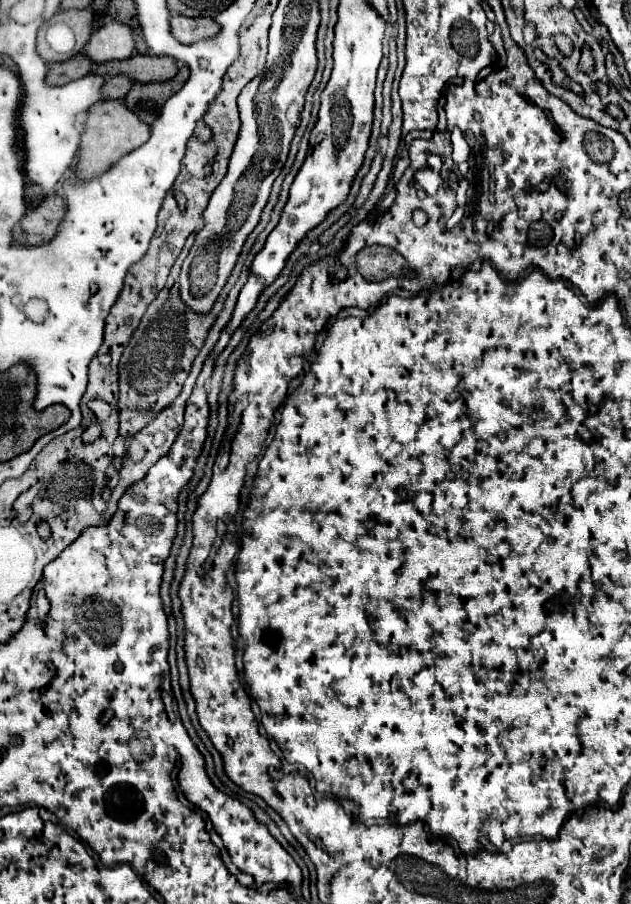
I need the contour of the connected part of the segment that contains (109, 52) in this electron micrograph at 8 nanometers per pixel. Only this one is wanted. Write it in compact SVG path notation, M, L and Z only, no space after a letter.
M111 21L93 33L83 53L87 53L95 63L105 63L113 59L127 59L133 55L133 49L133 29L127 23Z

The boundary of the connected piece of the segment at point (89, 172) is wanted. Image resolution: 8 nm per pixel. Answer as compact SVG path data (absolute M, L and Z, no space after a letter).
M121 99L97 101L95 105L91 105L85 133L81 135L81 147L79 147L81 161L77 163L77 175L83 179L89 179L99 173L105 173L105 169L109 169L123 155L143 145L149 139L149 135L151 135L149 125L143 123L131 109L127 109Z

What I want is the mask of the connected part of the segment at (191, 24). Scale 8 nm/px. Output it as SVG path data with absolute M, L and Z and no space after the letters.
M173 15L171 17L171 33L181 43L197 43L209 37L215 37L221 31L219 23L215 23L211 17L185 17L185 15Z

